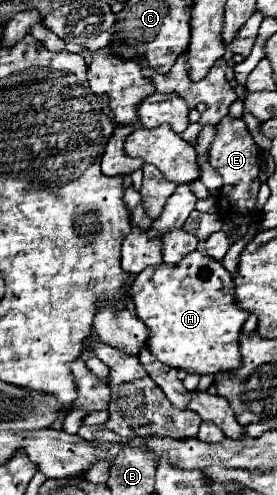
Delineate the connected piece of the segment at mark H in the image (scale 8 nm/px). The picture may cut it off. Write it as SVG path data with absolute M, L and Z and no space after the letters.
M193 251L185 255L177 265L161 263L157 267L141 271L133 285L129 287L129 297L135 305L137 317L147 325L149 351L165 365L175 369L185 369L187 373L217 373L237 369L239 363L239 333L249 313L239 309L233 299L233 277L217 259L209 259L209 255L201 251Z

